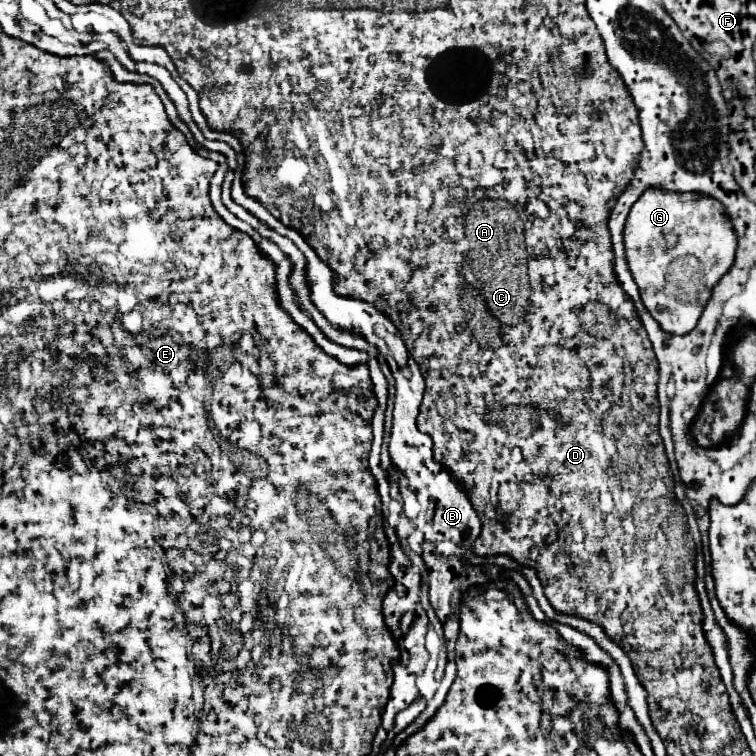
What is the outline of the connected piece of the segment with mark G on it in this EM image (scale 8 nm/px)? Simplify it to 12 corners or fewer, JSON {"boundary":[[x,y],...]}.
{"boundary":[[648,188],[624,228],[662,330],[696,328],[734,264],[724,204]]}

